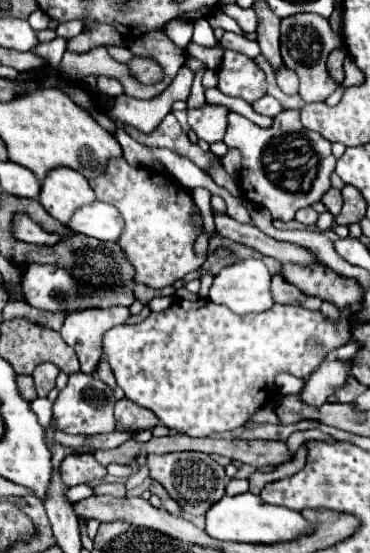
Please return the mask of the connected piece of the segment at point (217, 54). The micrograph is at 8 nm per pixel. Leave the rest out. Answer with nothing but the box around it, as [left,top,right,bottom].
[186,43,224,69]

